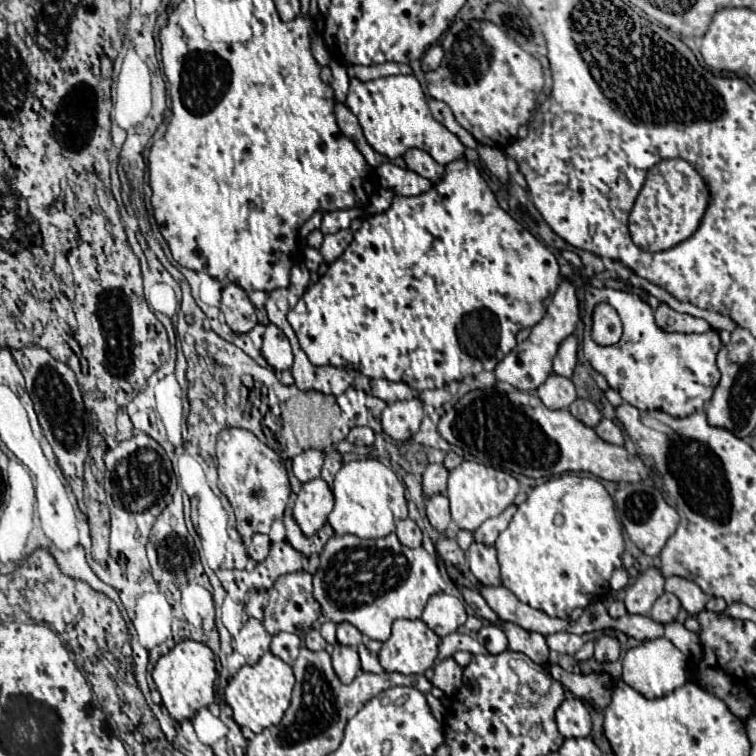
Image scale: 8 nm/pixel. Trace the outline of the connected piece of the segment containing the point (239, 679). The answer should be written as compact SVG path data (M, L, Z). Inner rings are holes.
M269 651L259 659L257 665L243 665L225 687L225 699L227 705L233 709L233 721L239 727L249 727L253 733L261 733L263 729L277 725L291 705L293 685L295 677L291 667Z

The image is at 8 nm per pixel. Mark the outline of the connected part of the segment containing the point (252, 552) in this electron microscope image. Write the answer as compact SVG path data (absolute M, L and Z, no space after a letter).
M257 533L257 535L253 535L251 545L247 547L247 553L249 553L251 559L255 559L255 561L263 561L263 559L267 557L267 553L269 553L269 547L271 547L269 537Z

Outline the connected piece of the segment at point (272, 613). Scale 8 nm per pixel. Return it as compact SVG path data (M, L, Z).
M297 571L297 573L289 573L283 575L275 581L273 589L269 591L269 599L267 599L267 607L265 607L265 619L263 619L263 627L267 629L269 635L277 635L281 631L287 633L295 633L295 635L305 635L307 629L311 629L313 621L317 619L317 611L319 605L313 599L313 587L311 587L311 575L305 571Z

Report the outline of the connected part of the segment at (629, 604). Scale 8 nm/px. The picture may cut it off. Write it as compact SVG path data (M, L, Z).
M647 569L645 573L639 575L639 579L629 585L625 591L625 607L631 615L649 615L653 603L663 595L663 575L659 569Z

